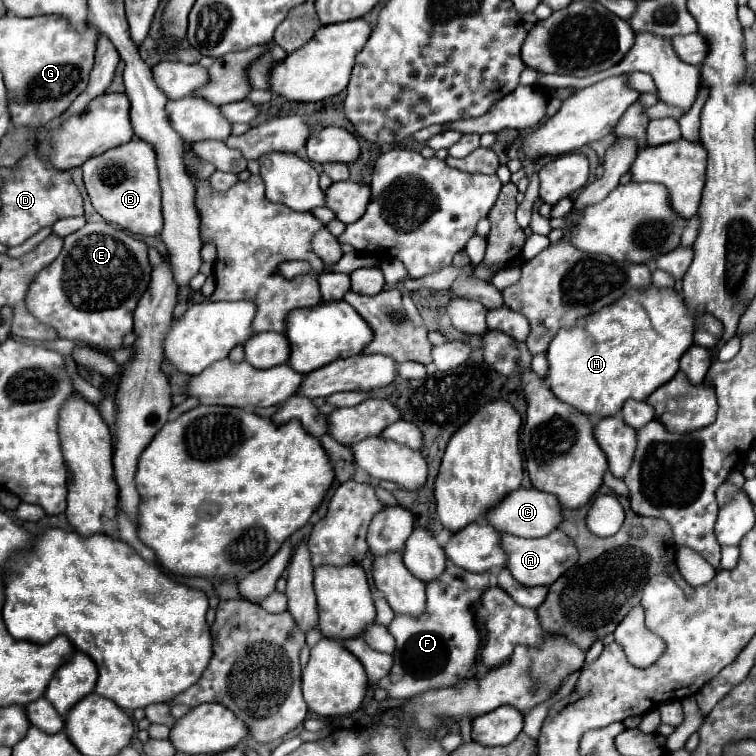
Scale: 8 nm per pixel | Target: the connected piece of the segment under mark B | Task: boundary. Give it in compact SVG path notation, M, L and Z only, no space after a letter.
M129 141L89 159L83 165L83 179L95 211L109 223L117 223L135 235L159 235L163 231L157 153L151 143Z

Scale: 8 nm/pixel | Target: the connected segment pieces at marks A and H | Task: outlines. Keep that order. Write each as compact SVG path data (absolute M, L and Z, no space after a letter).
M555 529L549 535L539 537L539 539L523 539L523 537L515 537L515 535L503 535L501 537L501 547L507 555L505 569L509 569L511 575L521 585L527 585L527 587L555 583L555 579L559 579L559 575L563 575L563 571L573 567L575 559L577 559L575 545L559 529Z
M649 285L645 289L631 289L627 295L615 303L603 307L597 313L591 313L579 319L577 327L561 329L547 349L549 361L549 387L557 399L579 409L585 415L593 417L611 417L619 413L627 399L645 401L657 387L671 381L679 371L679 359L695 341L695 315L697 309L691 309L681 293L675 289L661 289Z

